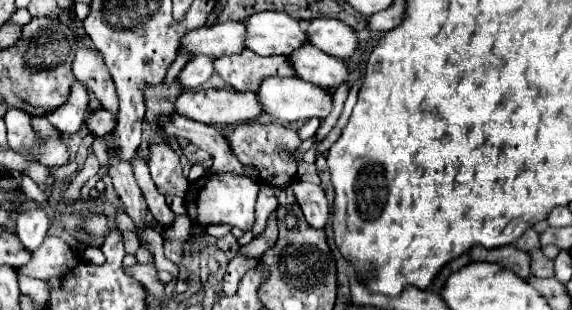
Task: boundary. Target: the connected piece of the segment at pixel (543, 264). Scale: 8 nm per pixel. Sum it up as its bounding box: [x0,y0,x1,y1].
[531,250,553,278]

